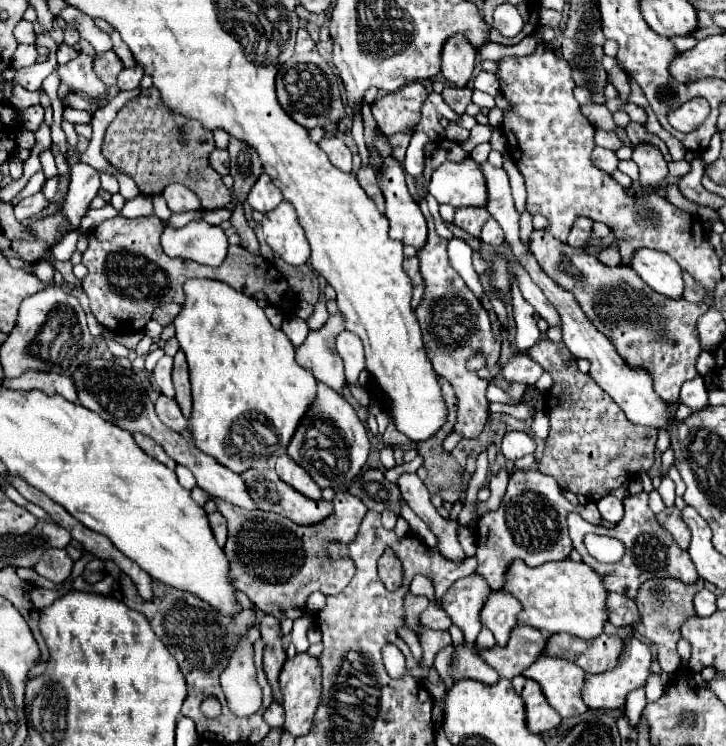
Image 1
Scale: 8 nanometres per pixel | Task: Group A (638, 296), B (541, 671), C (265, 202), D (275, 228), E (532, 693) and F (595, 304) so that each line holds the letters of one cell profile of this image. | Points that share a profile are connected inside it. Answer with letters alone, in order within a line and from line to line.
A F
B
C
D
E

